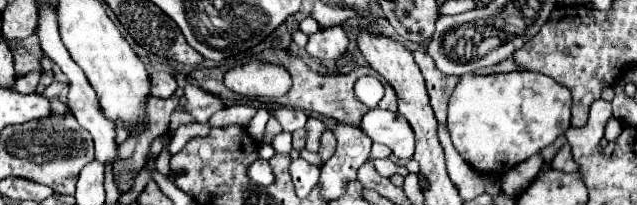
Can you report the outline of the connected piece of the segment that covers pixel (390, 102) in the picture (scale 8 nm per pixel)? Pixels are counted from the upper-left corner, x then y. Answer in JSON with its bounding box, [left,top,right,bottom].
[379,81,397,111]

